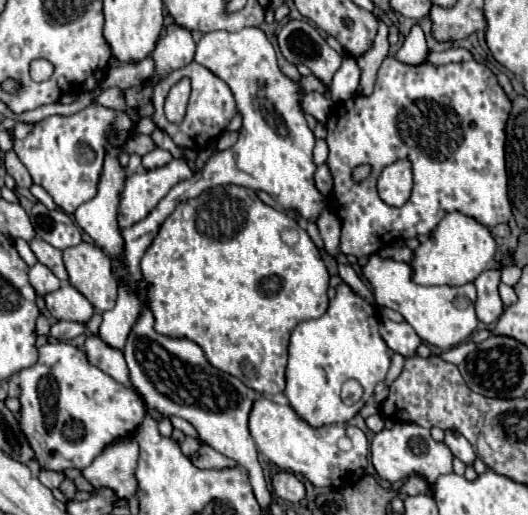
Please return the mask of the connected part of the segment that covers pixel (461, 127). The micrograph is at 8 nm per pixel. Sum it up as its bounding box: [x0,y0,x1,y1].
[326,58,512,258]

